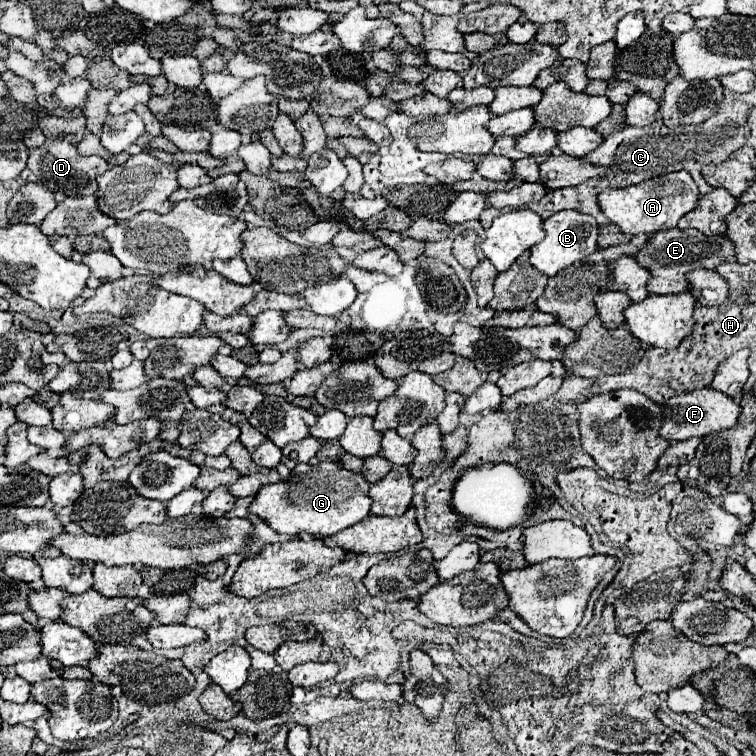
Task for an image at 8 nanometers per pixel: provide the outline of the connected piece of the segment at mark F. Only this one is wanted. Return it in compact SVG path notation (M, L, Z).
M700 388L700 390L684 392L680 396L674 396L674 398L666 400L664 410L662 410L660 436L664 436L670 442L688 440L692 436L706 436L710 432L732 428L736 424L738 416L740 416L740 406L730 396L724 396L718 390Z

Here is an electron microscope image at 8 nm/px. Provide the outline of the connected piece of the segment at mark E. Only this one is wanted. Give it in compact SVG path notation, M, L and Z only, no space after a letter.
M660 230L654 232L644 248L636 252L634 260L652 272L652 280L648 282L650 294L682 294L688 290L686 274L696 268L708 268L714 270L722 262L734 262L734 250L732 242L726 236L700 236L696 230Z

